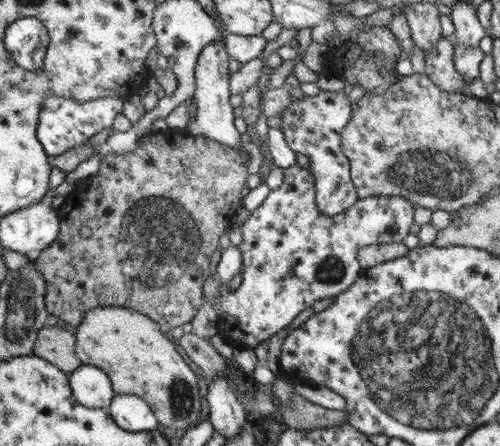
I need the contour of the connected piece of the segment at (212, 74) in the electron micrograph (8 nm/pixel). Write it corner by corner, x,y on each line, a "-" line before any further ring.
220,39
219,42
206,44
194,63
193,77
195,87
192,97
196,108
195,117
189,119
183,131
187,131
187,133
193,136
206,137
221,143
221,145
229,145
231,149
235,149
239,153
246,153
241,145
240,133
234,126
233,112
231,112
232,107
228,102
230,95
228,88
230,74
223,39

